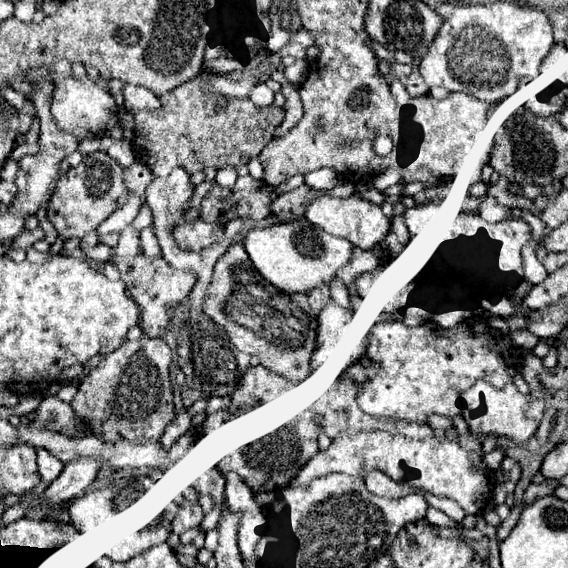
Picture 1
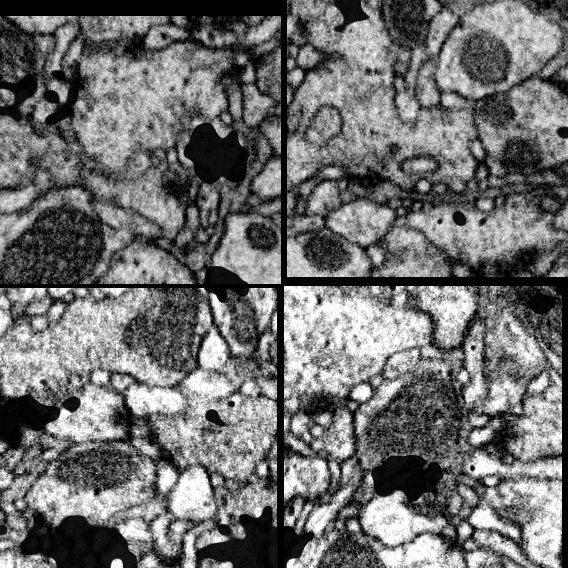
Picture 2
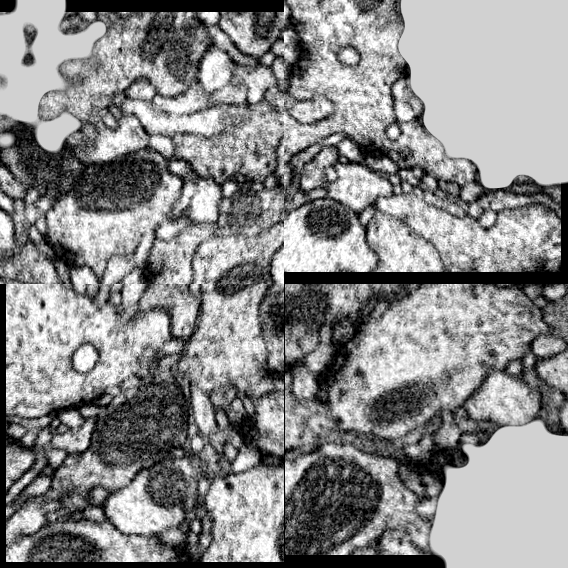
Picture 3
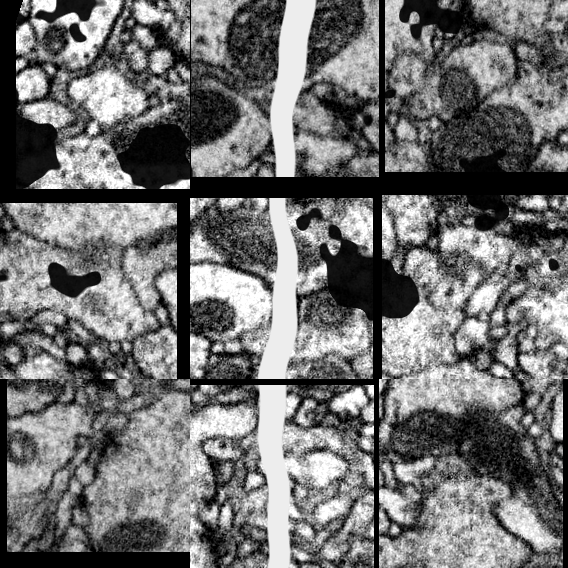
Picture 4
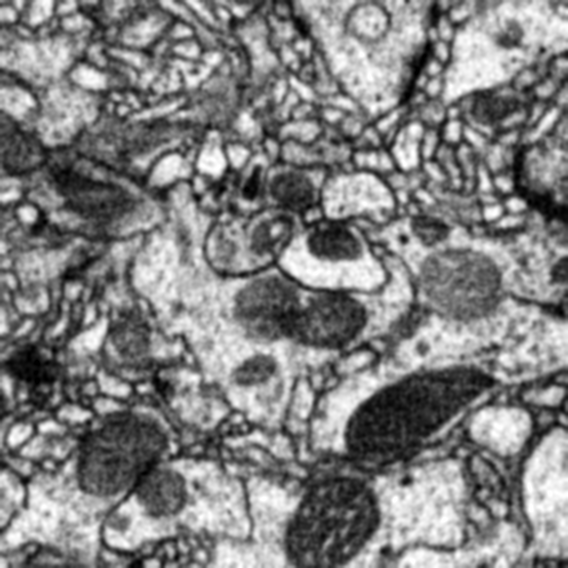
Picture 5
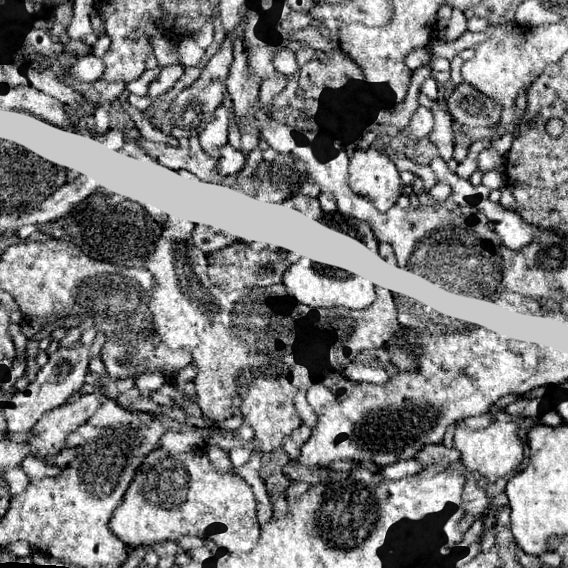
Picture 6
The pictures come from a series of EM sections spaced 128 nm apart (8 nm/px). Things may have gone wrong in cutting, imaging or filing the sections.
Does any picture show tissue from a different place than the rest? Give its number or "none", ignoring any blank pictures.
none

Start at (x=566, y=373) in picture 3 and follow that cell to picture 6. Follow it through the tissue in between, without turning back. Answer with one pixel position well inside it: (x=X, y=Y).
(x=529, y=408)

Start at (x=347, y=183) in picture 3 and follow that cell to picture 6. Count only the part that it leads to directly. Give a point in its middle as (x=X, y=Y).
(x=370, y=174)

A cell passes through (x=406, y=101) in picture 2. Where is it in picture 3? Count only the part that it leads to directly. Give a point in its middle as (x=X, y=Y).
(x=405, y=112)

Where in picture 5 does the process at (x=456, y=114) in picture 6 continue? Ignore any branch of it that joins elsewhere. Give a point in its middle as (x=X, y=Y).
(x=507, y=109)

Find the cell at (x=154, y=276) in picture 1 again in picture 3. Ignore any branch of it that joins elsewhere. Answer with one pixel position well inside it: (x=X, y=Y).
(x=184, y=312)

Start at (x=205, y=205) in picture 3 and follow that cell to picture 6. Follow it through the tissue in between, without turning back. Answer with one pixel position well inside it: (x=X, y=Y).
(x=216, y=136)

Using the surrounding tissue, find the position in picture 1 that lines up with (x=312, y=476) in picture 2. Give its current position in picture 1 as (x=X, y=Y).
(x=24, y=464)

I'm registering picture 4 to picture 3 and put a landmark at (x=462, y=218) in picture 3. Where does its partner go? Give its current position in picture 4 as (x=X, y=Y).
(x=64, y=317)

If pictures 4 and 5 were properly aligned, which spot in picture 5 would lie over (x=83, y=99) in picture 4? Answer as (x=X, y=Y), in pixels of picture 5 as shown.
(x=528, y=415)

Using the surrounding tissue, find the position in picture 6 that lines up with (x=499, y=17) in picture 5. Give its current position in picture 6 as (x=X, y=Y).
(x=505, y=30)

